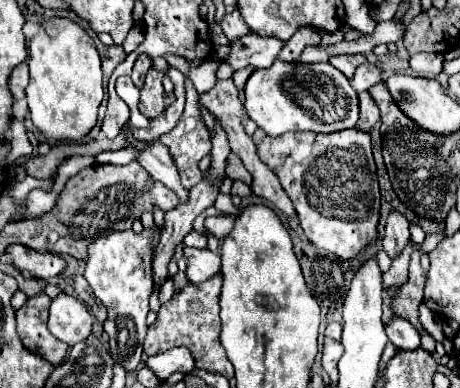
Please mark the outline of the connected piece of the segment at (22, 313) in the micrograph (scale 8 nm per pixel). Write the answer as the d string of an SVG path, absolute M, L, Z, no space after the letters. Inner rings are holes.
M45 292L31 296L19 310L17 310L17 332L25 346L33 352L41 354L53 366L59 366L67 356L67 344L57 340L47 330L47 316L49 316L51 298Z

